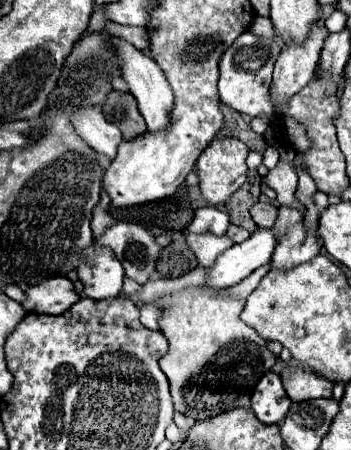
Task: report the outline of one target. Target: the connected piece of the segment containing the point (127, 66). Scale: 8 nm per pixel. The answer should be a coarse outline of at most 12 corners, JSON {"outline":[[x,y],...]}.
{"outline":[[113,38],[149,132],[169,126],[173,90],[153,58]]}

